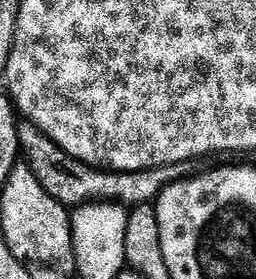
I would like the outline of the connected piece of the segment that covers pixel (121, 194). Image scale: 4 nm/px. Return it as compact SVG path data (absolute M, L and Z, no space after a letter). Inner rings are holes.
M21 121L19 128L20 148L27 165L32 167L34 176L38 176L42 188L46 188L46 192L50 192L54 200L69 208L88 206L92 203L115 203L123 208L144 208L155 203L162 191L185 177L186 166L182 162L173 166L157 166L154 170L121 174L116 170L101 170L70 156L58 144L54 144L54 140L47 138L34 123Z

